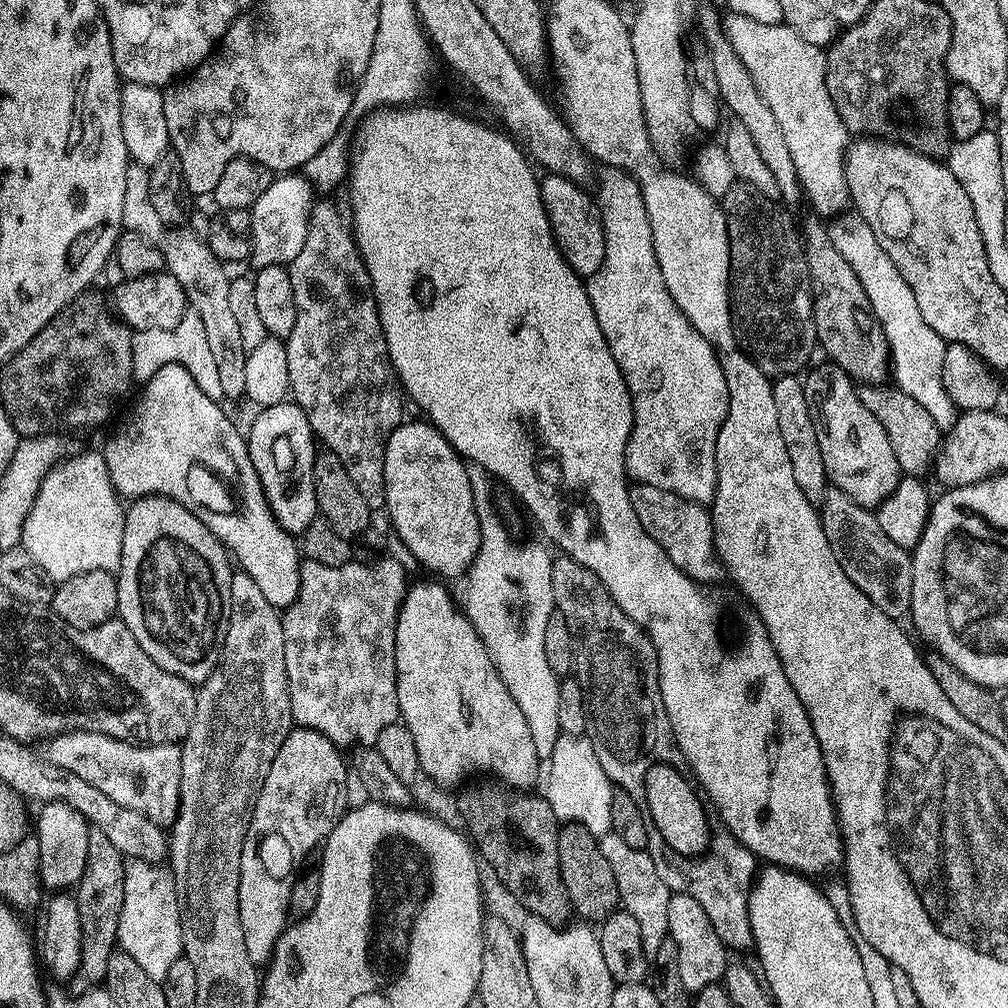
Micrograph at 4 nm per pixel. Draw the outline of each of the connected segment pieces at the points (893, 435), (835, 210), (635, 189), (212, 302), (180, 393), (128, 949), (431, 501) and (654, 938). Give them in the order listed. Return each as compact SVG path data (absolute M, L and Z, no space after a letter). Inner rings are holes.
M865 384L857 392L866 410L870 410L882 424L901 471L917 478L925 475L924 472L931 469L944 437L934 418L914 398L893 385Z
M732 16L730 22L732 28L730 24L727 29L728 41L734 46L738 58L742 58L750 78L754 78L764 101L777 114L796 112L796 128L800 131L794 136L796 168L801 177L808 178L811 172L820 176L816 180L817 188L812 188L809 192L807 189L807 199L808 196L812 199L813 206L817 208L813 209L821 217L832 218L843 213L850 204L848 186L844 180L844 162L850 133L828 93L828 61L825 53L818 46L806 42L802 34L783 22L754 22L754 18L745 16ZM807 116L820 116L820 120L807 120Z
M607 169L603 174L598 203L604 224L606 258L600 269L587 277L586 287L590 306L594 306L594 318L598 318L598 326L602 326L610 354L614 354L614 362L618 362L632 395L634 422L626 446L624 471L637 484L658 486L670 490L670 494L708 506L716 498L716 443L728 409L726 378L720 357L712 344L685 318L666 290L654 254L640 185L620 169Z
M176 226L165 231L162 237L162 251L164 253L164 268L171 276L178 278L182 290L188 299L188 306L191 311L202 318L202 327L206 329L206 342L210 345L210 355L218 366L218 378L222 382L222 394L224 400L241 399L246 390L246 353L242 346L242 337L238 331L238 322L234 318L230 307L230 276L224 273L225 261L218 259L208 245L207 239L196 232L191 232L188 226Z
M181 364L163 365L154 378L145 381L143 388L134 406L109 438L108 445L102 448L111 487L113 484L121 497L139 499L141 496L159 495L178 501L223 542L241 571L250 574L271 605L277 610L288 608L296 601L301 586L302 552L293 533L281 527L267 502L243 431L238 430L220 408L222 406L198 386L196 376Z
M137 859L125 863L122 914L116 935L119 951L130 954L151 980L157 982L164 981L166 970L170 970L184 950L176 884L162 868L159 863Z
M409 419L400 423L386 442L384 508L386 513L388 512L389 522L392 523L391 531L394 536L396 531L396 536L404 543L405 550L422 567L429 568L433 572L429 572L433 577L448 581L455 576L463 577L478 554L478 510L474 510L474 490L470 490L470 478L466 474L465 461L433 424L427 419L419 419Z
M614 834L599 837L600 849L610 862L610 870L614 870L614 882L618 882L618 894L623 911L634 914L642 934L642 950L644 955L654 958L658 954L658 946L669 939L668 923L670 922L670 898L673 889L668 889L664 876L660 873L657 857L642 848L626 846L622 838Z

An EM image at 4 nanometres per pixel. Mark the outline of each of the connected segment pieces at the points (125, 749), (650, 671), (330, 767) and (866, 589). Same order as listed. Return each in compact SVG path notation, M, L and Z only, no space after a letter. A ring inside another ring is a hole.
M110 738L100 740L100 789L105 796L120 806L144 814L163 828L171 827L180 808L181 747L175 743L134 745L125 740Z
M561 555L559 558L553 559L552 562L552 603L555 611L562 614L562 618L566 618L566 626L570 626L570 634L574 645L574 672L580 681L580 685L584 688L586 703L588 705L588 727L587 735L590 737L594 753L598 756L598 762L602 764L602 770L612 781L615 787L626 790L626 794L630 794L630 798L634 798L634 802L638 802L638 806L642 810L642 814L649 822L653 819L653 811L650 810L649 795L645 792L645 784L647 775L650 774L652 767L664 765L672 767L673 770L680 772L683 781L693 783L694 777L690 766L686 762L686 758L680 753L679 746L676 745L676 735L672 732L672 723L666 714L666 706L662 702L662 690L660 689L660 675L658 674L658 658L654 646L650 642L650 638L645 634L643 628L639 628L630 617L625 614L610 598L610 594L602 586L602 582L590 570L586 570L586 566L582 566L578 562L574 562L572 557Z
M293 727L286 742L282 742L278 754L274 754L274 762L270 762L270 774L266 774L266 782L262 782L262 790L256 799L242 846L238 882L238 914L242 918L242 938L246 942L246 954L250 954L250 962L258 966L267 965L272 959L274 946L290 923L290 886L294 886L296 873L307 861L304 859L315 848L317 851L323 845L349 809L346 802L346 778L350 768L345 757L344 760L340 757L340 752L341 749L332 744L330 738L309 728Z
M835 490L825 492L818 511L826 538L850 582L854 582L882 614L897 622L903 621L903 616L905 619L912 611L911 555L886 538L882 526L878 526L875 511L854 503L846 494Z

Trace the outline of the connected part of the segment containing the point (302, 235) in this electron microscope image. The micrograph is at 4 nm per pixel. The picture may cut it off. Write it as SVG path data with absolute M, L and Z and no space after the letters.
M280 174L273 179L270 186L266 186L262 198L254 202L250 209L252 214L252 254L250 264L253 269L274 266L275 264L289 265L294 258L298 258L298 250L306 242L308 216L312 212L314 203L314 189L312 183L302 174Z

